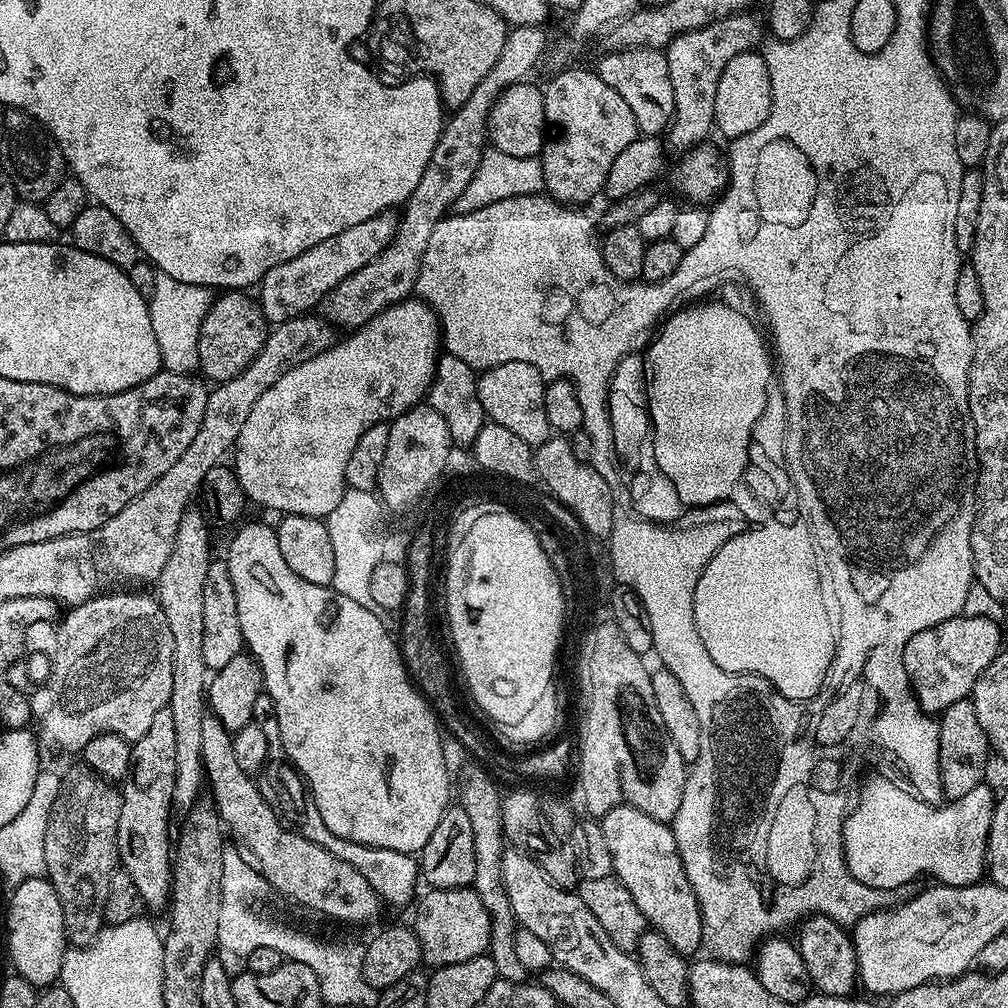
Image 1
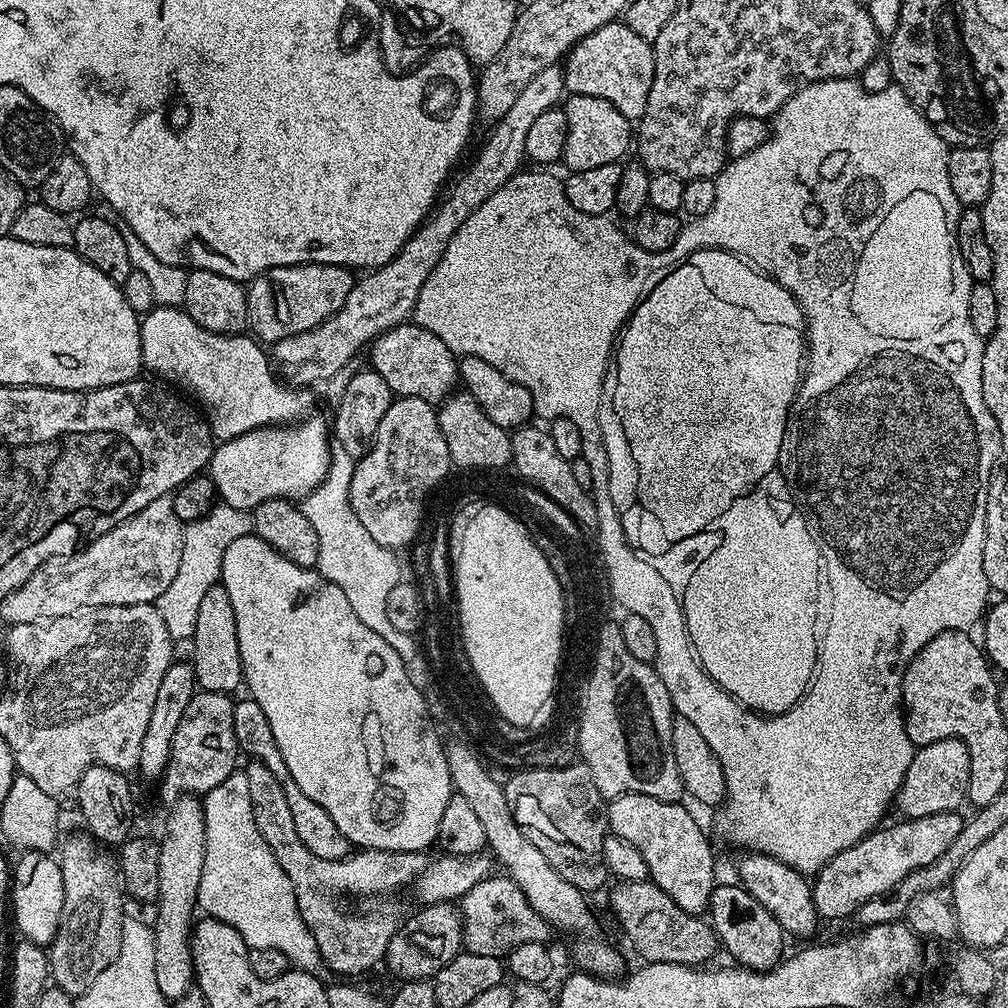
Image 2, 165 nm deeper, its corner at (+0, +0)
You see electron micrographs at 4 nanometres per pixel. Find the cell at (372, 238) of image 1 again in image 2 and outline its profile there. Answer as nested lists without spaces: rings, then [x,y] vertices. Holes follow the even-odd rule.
[[[295,264],[271,268],[247,285],[248,328],[256,331],[254,336],[257,341],[268,340],[269,345],[317,328],[343,306],[356,281],[353,269],[329,264]]]

